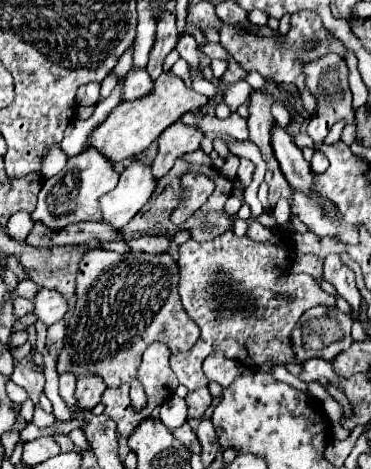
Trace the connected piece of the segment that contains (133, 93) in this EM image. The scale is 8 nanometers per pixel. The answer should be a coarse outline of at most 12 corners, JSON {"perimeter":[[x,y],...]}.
{"perimeter":[[145,69],[127,73],[127,101],[147,97],[153,79]]}

